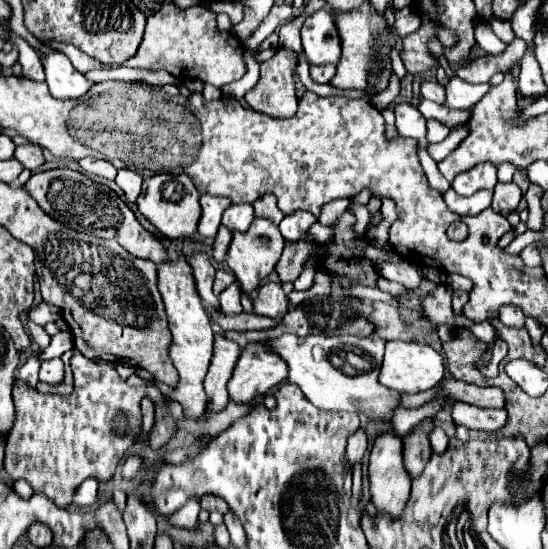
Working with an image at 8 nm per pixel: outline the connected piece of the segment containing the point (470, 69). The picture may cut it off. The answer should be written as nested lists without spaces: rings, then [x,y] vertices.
[[[514,39],[508,49],[504,49],[504,53],[492,57],[492,55],[476,55],[472,59],[468,59],[466,65],[458,67],[456,69],[456,75],[464,81],[484,81],[488,83],[488,79],[494,75],[494,73],[500,73],[500,71],[508,71],[514,67],[516,61],[522,59],[526,51],[526,43],[522,39]]]

